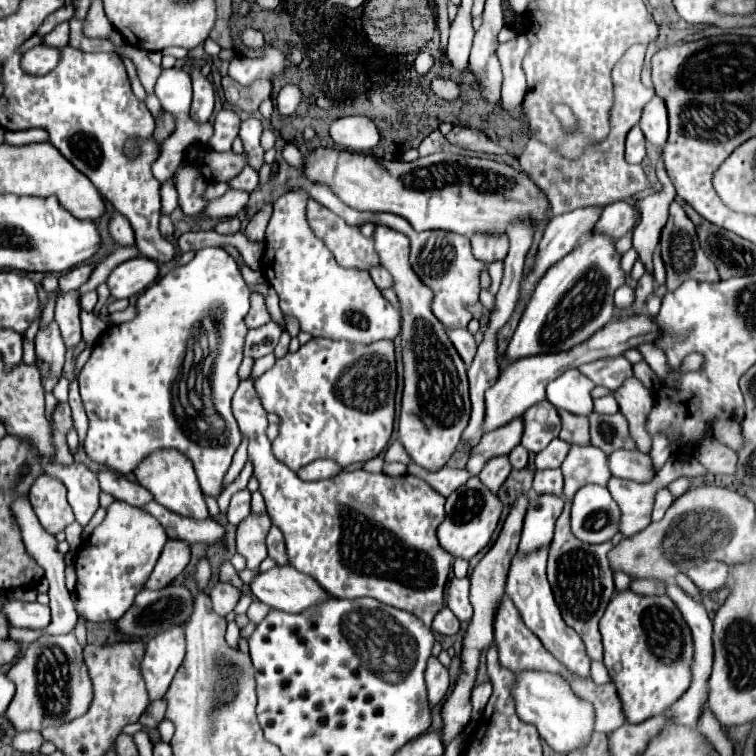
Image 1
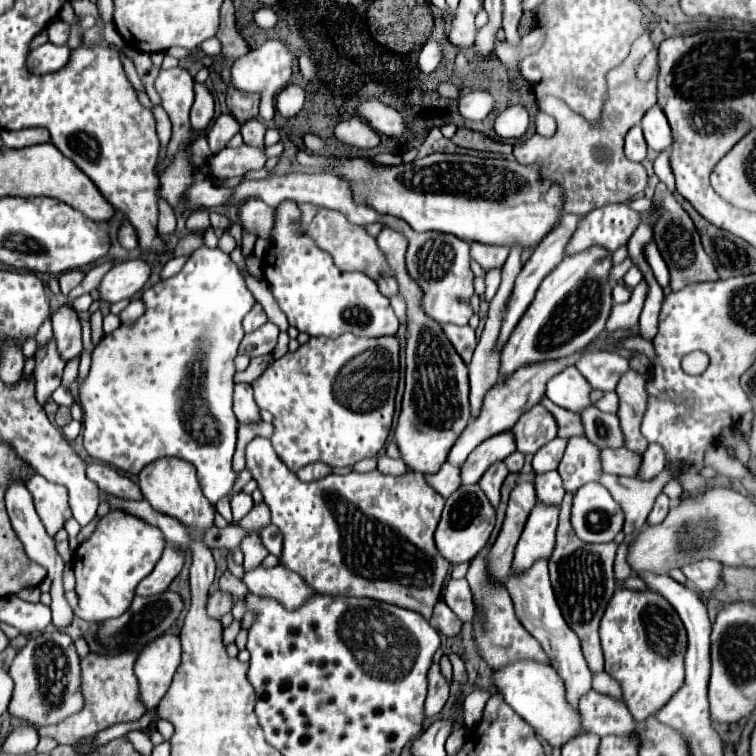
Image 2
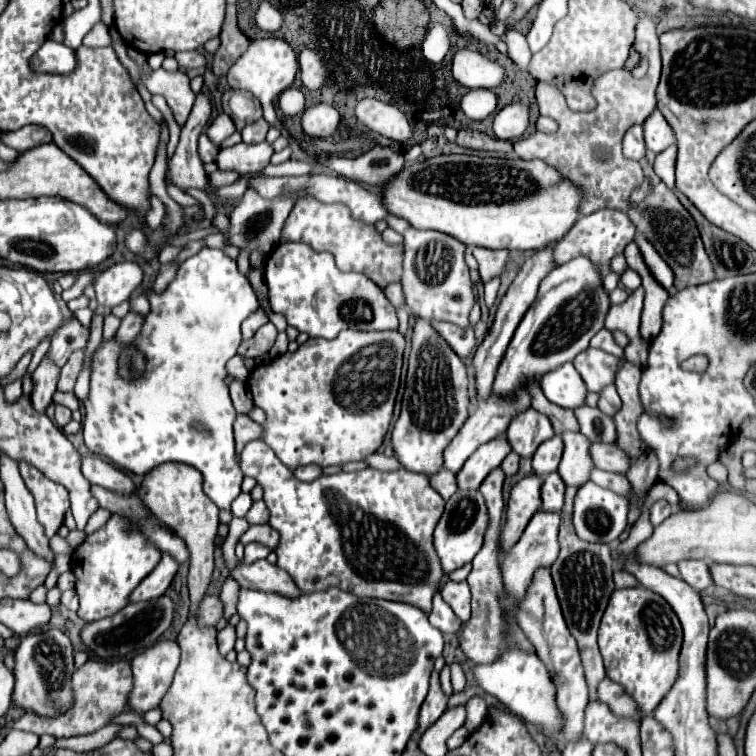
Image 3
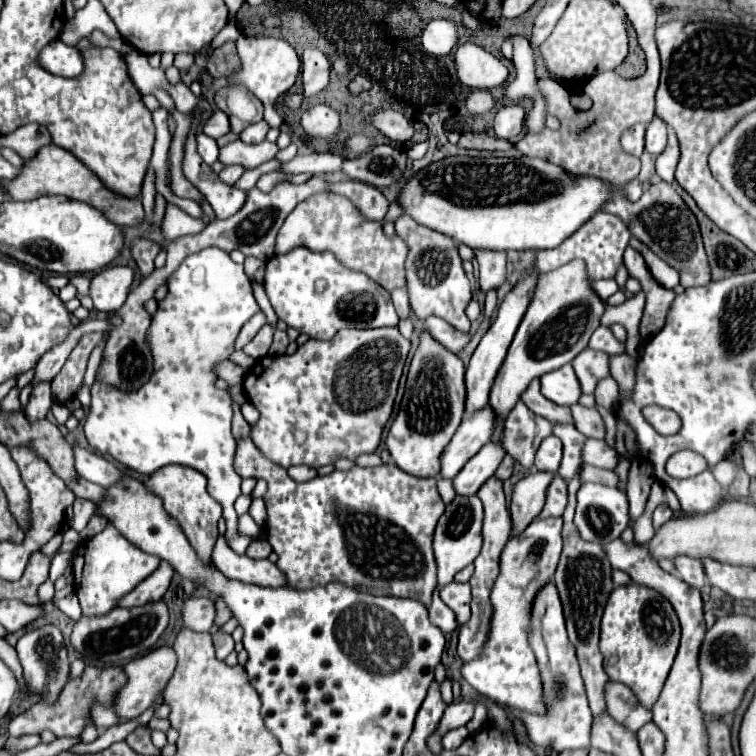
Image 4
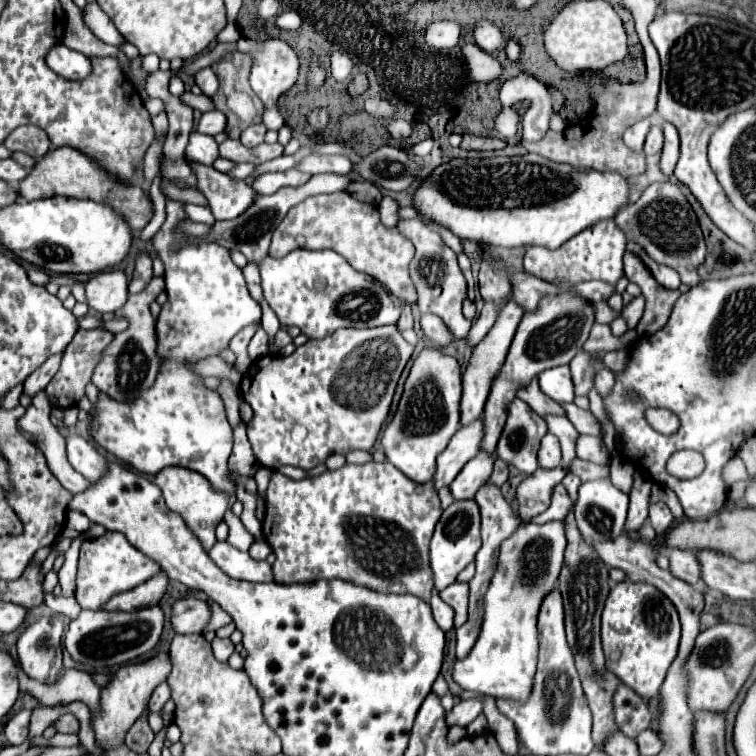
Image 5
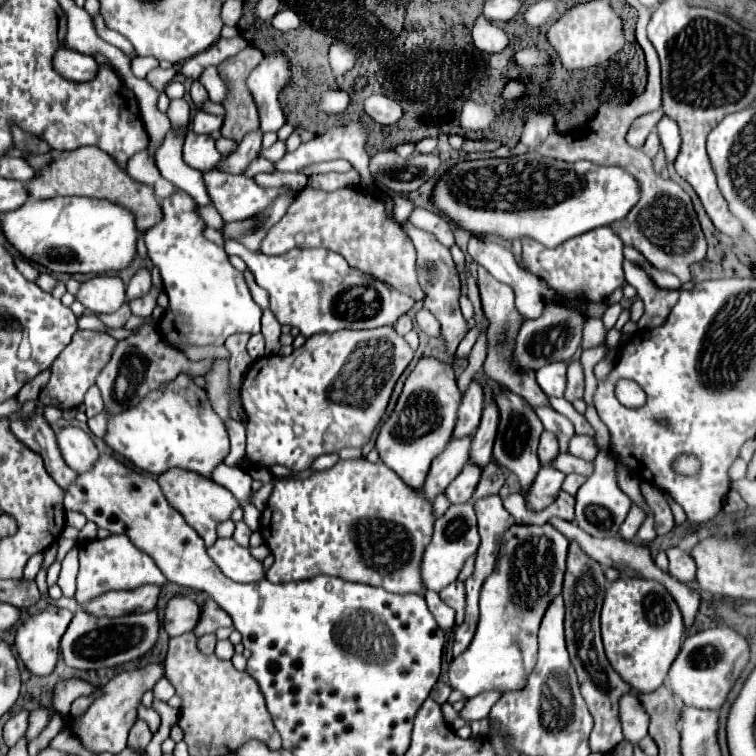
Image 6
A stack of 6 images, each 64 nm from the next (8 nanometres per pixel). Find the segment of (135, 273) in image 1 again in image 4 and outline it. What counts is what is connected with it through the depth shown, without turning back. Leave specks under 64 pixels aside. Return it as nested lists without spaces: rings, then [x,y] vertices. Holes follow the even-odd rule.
[[[110,266],[110,268],[102,270],[100,274],[96,274],[92,278],[92,284],[90,284],[90,298],[94,300],[94,308],[102,310],[102,312],[118,310],[126,302],[126,296],[130,292],[132,284],[134,284],[134,270],[130,266]]]

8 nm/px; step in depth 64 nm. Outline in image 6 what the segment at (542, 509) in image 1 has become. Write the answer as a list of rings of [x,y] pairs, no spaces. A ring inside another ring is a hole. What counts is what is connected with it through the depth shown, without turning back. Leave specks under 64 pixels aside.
[[[516,524],[504,534],[494,574],[490,574],[482,586],[476,636],[468,650],[454,658],[448,670],[450,686],[454,690],[472,698],[488,690],[514,692],[526,686],[528,674],[536,664],[536,634],[540,620],[552,598],[560,594],[566,552],[568,538],[552,524]]]

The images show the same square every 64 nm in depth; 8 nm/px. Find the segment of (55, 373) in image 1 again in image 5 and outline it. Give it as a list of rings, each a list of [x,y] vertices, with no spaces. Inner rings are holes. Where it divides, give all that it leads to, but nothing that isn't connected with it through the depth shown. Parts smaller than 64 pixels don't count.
[[[40,390],[34,398],[32,404],[28,406],[26,414],[18,420],[18,428],[30,436],[30,440],[44,452],[48,466],[60,480],[60,484],[70,490],[72,494],[86,492],[92,484],[80,476],[66,460],[66,440],[64,436],[56,430],[56,426],[50,422],[50,402],[44,390]]]

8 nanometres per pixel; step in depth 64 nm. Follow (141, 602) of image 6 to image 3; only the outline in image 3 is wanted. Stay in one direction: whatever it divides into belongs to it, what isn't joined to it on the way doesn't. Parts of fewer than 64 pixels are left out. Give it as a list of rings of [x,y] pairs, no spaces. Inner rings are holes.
[[[162,554],[162,560],[158,562],[158,566],[136,586],[136,590],[130,596],[130,602],[152,600],[152,598],[162,596],[166,588],[170,586],[174,574],[178,572],[178,568],[180,564],[170,554]]]

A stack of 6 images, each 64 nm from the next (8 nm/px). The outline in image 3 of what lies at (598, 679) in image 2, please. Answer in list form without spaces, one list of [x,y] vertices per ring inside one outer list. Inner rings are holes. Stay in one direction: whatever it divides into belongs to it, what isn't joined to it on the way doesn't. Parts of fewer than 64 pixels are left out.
[[[604,678],[598,684],[598,698],[602,702],[606,702],[612,708],[612,712],[616,712],[618,716],[630,716],[630,718],[642,720],[634,700],[624,692],[624,688],[618,682],[612,682],[610,678]]]

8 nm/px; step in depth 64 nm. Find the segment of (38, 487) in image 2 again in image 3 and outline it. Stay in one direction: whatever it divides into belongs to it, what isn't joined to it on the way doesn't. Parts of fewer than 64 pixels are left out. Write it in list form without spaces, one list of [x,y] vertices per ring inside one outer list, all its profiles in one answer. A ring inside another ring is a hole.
[[[20,462],[20,474],[26,488],[32,492],[36,502],[38,520],[42,522],[46,536],[52,538],[64,522],[64,516],[70,508],[68,490],[52,480],[48,480],[38,468],[32,468],[28,462]]]

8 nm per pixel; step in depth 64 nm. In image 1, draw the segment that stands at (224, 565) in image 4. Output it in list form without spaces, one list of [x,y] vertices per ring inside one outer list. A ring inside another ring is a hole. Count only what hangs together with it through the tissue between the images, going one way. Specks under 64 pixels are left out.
[[[276,566],[260,572],[250,588],[260,602],[292,614],[300,614],[332,598],[312,576],[296,572],[292,566]]]

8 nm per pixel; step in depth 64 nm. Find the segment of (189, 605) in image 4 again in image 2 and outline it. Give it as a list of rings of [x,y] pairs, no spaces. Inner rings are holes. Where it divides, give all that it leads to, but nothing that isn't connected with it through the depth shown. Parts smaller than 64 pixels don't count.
[[[216,590],[214,594],[208,596],[208,614],[212,618],[222,618],[224,614],[228,614],[232,610],[232,594]]]

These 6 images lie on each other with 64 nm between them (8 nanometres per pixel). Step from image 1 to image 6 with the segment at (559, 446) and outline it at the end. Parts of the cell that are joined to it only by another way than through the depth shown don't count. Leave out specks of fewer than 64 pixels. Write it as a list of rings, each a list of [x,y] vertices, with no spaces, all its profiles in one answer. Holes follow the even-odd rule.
[[[544,432],[540,438],[540,446],[538,446],[538,456],[542,466],[550,466],[554,462],[554,458],[558,456],[558,440],[556,436],[552,436],[552,432]]]

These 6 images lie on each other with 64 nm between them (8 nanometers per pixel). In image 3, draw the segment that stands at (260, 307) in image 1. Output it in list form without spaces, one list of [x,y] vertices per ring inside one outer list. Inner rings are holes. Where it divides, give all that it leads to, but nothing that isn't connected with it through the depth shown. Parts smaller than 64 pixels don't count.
[[[258,308],[256,312],[252,312],[244,322],[242,322],[242,338],[252,338],[254,332],[264,326],[268,322],[268,316],[262,308]]]

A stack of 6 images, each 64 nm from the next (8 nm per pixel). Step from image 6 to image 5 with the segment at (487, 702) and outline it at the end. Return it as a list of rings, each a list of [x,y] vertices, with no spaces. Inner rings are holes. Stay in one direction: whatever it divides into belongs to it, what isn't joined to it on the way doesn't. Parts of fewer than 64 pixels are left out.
[[[460,700],[446,714],[446,724],[450,726],[468,726],[482,712],[482,700]]]

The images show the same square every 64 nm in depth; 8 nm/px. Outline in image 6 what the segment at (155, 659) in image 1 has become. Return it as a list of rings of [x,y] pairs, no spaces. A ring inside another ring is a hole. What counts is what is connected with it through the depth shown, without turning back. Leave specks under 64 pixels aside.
[[[156,662],[156,664],[148,664],[144,668],[136,668],[136,670],[124,670],[120,674],[116,674],[108,686],[102,688],[102,696],[98,696],[92,706],[86,710],[86,714],[82,718],[74,718],[72,720],[72,730],[76,736],[80,736],[82,744],[98,754],[98,752],[112,752],[118,754],[126,748],[126,738],[130,728],[134,726],[136,718],[138,718],[138,706],[140,700],[144,696],[144,692],[152,690],[154,684],[164,676],[164,664]]]

